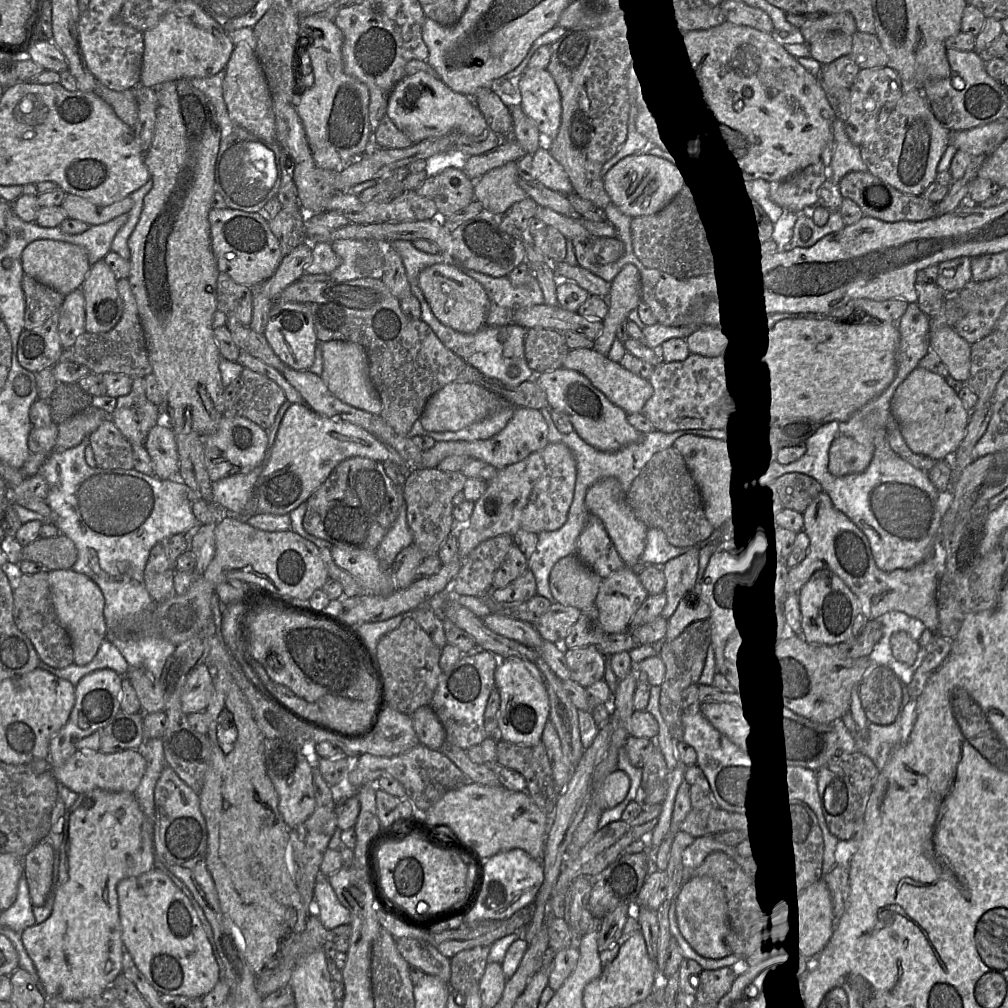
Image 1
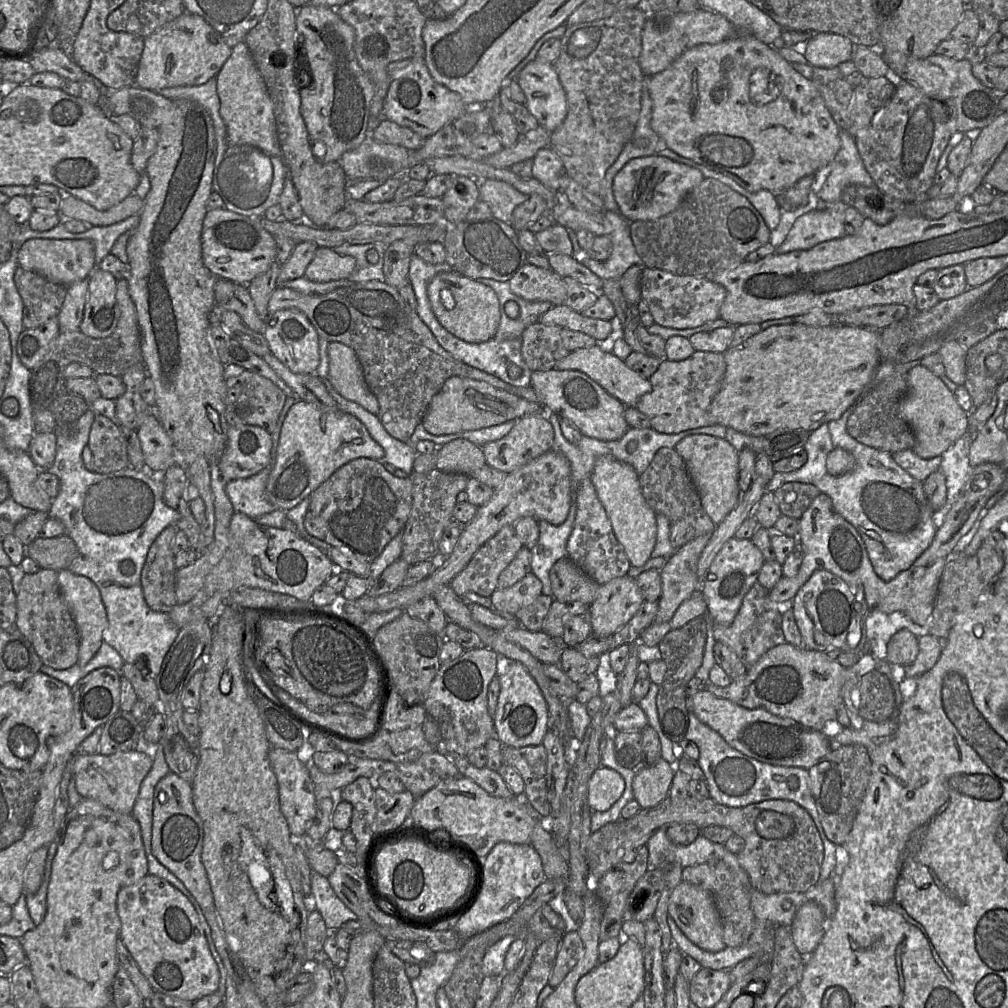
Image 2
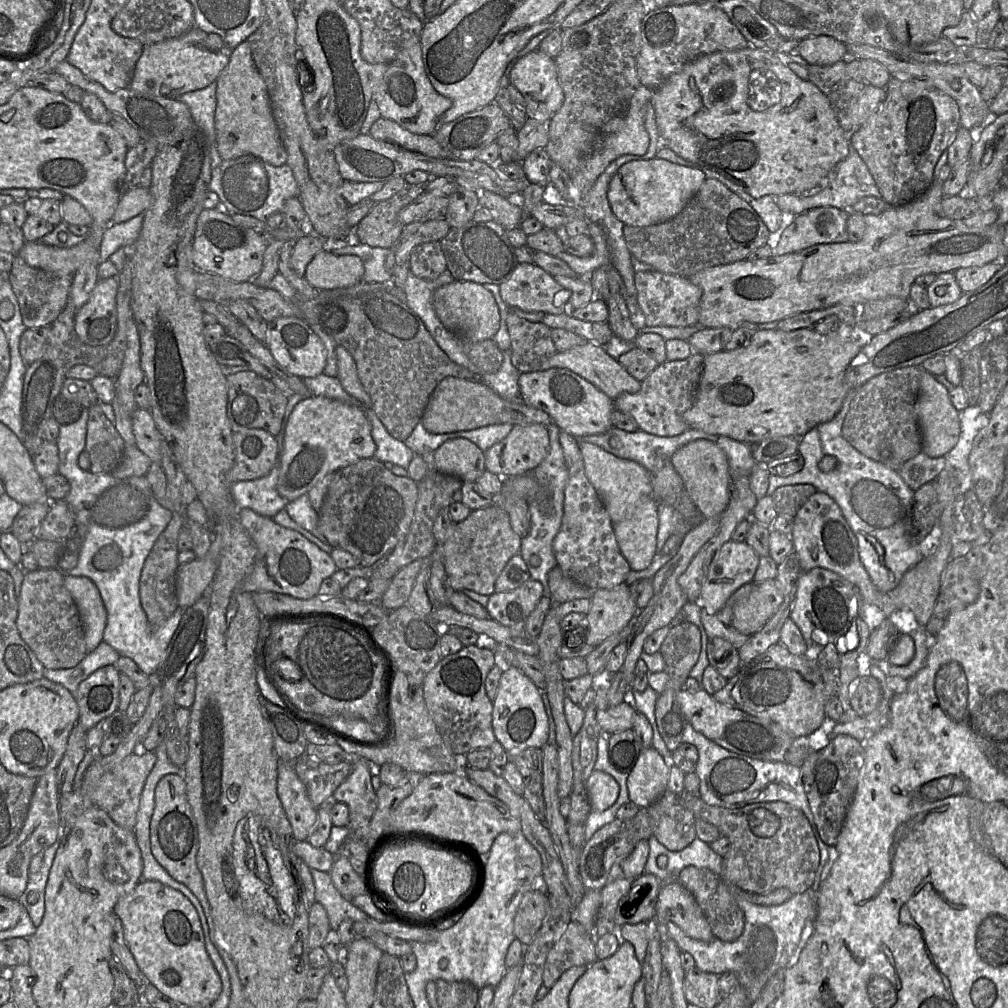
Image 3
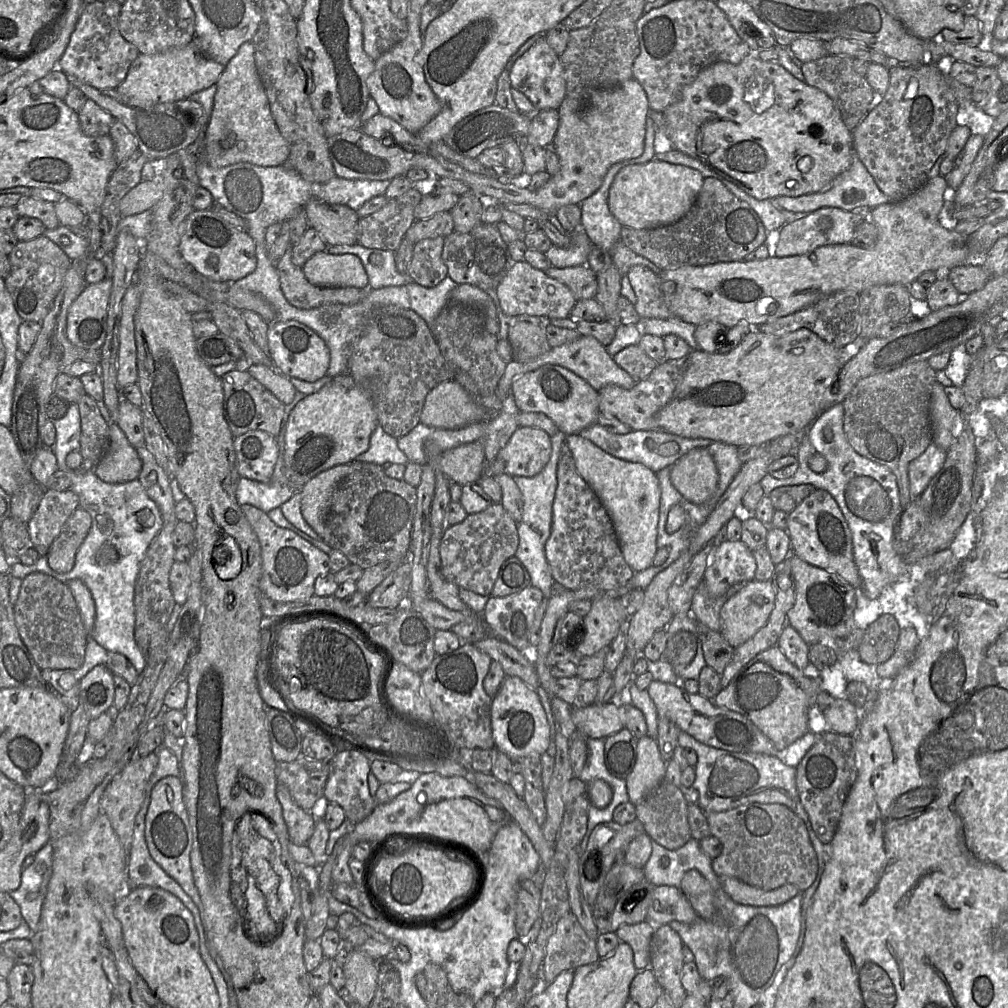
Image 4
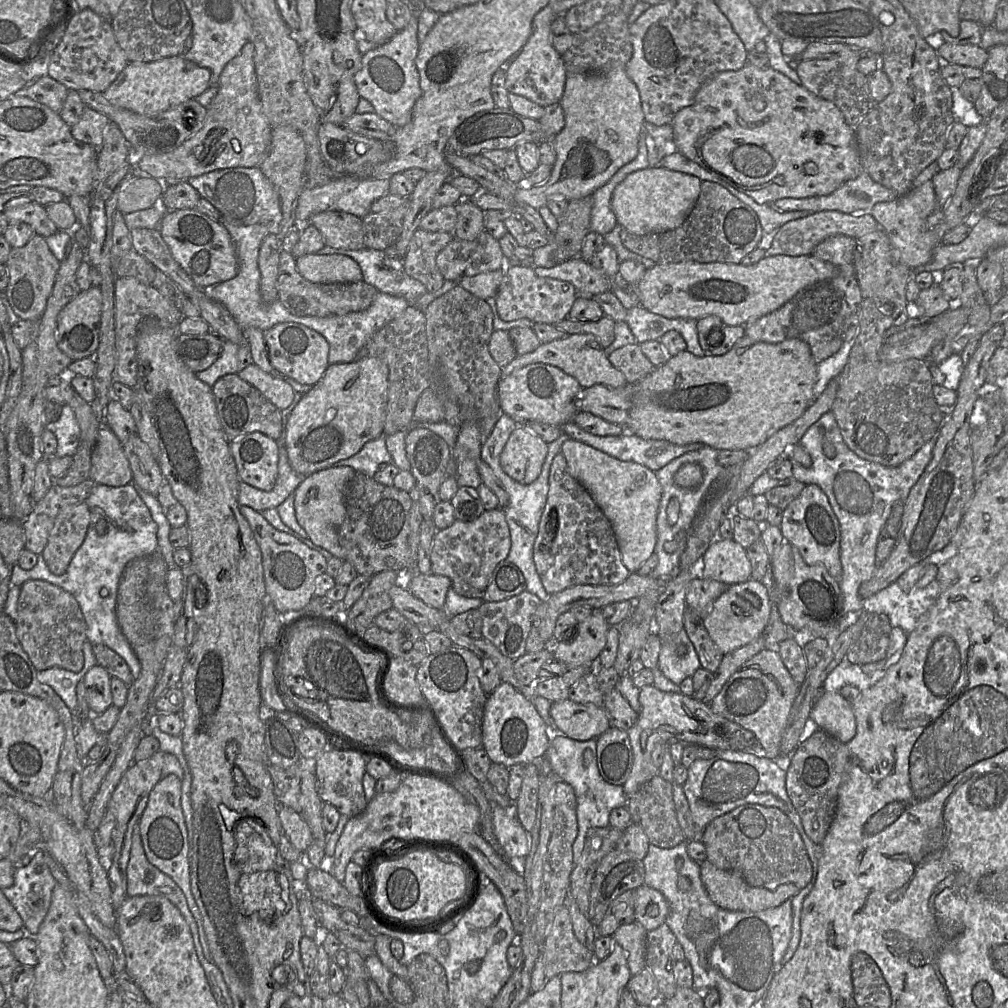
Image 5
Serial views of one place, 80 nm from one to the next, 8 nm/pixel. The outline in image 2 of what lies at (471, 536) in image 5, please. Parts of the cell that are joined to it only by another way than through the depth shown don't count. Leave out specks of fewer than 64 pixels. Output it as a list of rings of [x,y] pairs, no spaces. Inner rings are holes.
[[[512,525],[502,527],[472,556],[468,565],[450,582],[456,595],[474,592],[490,597],[497,589],[501,572],[523,547]]]

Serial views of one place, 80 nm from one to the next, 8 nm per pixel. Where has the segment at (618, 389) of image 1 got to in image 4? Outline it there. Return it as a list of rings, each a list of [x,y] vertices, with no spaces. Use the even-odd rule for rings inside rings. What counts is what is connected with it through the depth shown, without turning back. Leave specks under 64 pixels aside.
[[[580,335],[574,341],[553,347],[547,353],[542,354],[531,361],[518,362],[512,360],[507,364],[504,373],[497,384],[495,394],[489,397],[475,397],[475,399],[489,411],[489,417],[492,418],[501,410],[501,400],[510,395],[513,381],[518,376],[526,372],[536,370],[544,365],[562,366],[587,381],[597,391],[607,385],[616,385],[625,389],[631,389],[636,384],[633,378],[616,364],[613,357],[608,354],[606,348],[600,342],[592,336]],[[494,395],[497,400],[494,399]]]

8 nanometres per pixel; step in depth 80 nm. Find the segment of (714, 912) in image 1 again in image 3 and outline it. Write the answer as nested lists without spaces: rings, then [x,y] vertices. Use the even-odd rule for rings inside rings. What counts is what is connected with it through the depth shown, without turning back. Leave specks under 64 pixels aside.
[[[678,882],[663,883],[655,905],[656,923],[672,921],[689,937],[710,941],[715,938],[707,918],[692,893]]]

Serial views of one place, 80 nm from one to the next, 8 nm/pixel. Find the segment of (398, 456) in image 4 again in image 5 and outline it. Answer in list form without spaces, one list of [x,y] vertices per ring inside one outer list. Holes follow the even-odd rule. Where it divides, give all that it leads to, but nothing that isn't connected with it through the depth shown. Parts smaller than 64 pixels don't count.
[[[384,434],[366,443],[354,456],[341,460],[332,467],[350,466],[356,473],[363,473],[369,477],[373,477],[379,470],[380,463],[383,462],[392,462],[392,457],[386,447],[386,436]]]

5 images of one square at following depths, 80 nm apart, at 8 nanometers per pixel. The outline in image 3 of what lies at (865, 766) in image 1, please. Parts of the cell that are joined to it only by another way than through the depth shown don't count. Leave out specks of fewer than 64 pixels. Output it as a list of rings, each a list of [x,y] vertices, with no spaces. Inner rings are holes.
[[[838,735],[830,738],[824,748],[812,751],[800,766],[804,791],[817,832],[828,846],[837,844],[864,762],[864,742],[848,735]]]

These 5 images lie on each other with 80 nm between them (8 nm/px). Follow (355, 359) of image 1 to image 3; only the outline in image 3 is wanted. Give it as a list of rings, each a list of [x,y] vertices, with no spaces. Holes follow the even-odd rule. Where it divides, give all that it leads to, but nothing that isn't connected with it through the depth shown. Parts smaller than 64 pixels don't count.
[[[336,347],[337,378],[343,389],[351,395],[362,407],[371,409],[372,401],[370,395],[365,391],[358,377],[357,366],[352,355],[343,347]]]

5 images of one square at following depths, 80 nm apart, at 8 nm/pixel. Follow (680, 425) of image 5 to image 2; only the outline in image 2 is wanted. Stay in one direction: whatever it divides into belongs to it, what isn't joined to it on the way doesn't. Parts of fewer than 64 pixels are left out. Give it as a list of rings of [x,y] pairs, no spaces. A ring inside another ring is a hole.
[[[804,324],[771,326],[748,338],[724,355],[726,371],[708,415],[714,424],[761,437],[778,429],[803,429],[813,432],[824,423],[838,420],[872,382],[880,364],[879,331],[850,325],[813,327]]]

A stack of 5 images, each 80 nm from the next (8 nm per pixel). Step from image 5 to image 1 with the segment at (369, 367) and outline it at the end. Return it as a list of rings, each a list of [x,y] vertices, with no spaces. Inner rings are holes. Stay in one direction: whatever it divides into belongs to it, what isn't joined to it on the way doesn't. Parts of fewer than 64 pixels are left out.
[[[305,403],[291,404],[281,420],[270,458],[255,483],[247,505],[247,512],[241,518],[248,518],[256,514],[289,514],[307,501],[340,462],[357,456],[384,462],[389,460],[389,451],[382,441],[356,424],[318,414]]]

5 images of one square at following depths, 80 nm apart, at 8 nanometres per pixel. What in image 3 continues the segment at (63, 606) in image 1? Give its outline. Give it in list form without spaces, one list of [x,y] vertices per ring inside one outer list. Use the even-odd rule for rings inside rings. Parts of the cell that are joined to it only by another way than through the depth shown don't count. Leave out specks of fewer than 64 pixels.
[[[63,576],[64,585],[70,592],[84,626],[87,653],[95,650],[103,641],[107,612],[95,583],[85,576]]]

